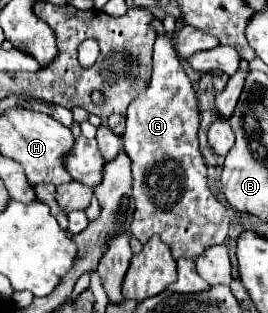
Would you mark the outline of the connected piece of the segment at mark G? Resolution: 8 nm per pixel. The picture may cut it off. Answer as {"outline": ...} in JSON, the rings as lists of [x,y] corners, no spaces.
{"outline":[[[161,32],[153,44],[153,76],[145,92],[141,92],[131,106],[127,108],[127,128],[123,132],[123,150],[131,158],[131,174],[133,174],[133,200],[135,214],[131,222],[131,234],[139,242],[147,242],[153,234],[161,236],[165,244],[169,244],[175,258],[195,258],[205,248],[223,244],[229,230],[229,214],[227,208],[213,196],[207,182],[207,166],[199,152],[199,110],[197,98],[191,88],[191,82],[177,60],[177,54],[171,46],[171,34]]]}

